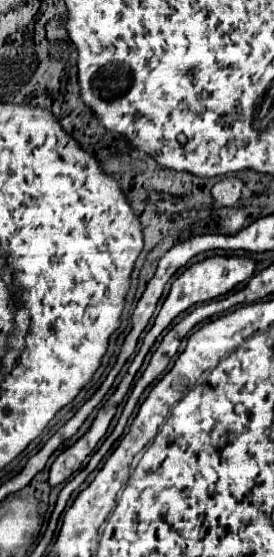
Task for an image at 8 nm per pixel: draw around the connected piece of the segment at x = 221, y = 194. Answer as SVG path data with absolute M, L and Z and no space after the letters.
M222 178L220 182L216 182L210 190L212 200L216 206L228 208L234 206L240 200L240 192L242 192L244 184L238 178Z

